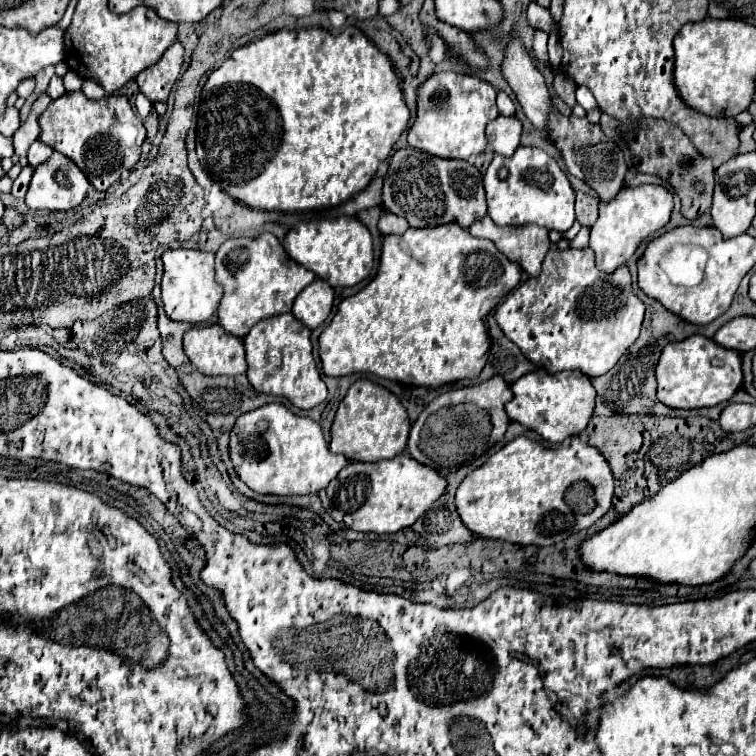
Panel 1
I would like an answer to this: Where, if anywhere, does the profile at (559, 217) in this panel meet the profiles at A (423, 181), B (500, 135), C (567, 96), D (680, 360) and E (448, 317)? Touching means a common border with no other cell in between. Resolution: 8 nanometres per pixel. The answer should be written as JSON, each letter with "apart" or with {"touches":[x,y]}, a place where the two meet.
{"A":{"touches":[484,193]},"B":{"touches":[509,155]},"C":"apart","D":"apart","E":"apart"}

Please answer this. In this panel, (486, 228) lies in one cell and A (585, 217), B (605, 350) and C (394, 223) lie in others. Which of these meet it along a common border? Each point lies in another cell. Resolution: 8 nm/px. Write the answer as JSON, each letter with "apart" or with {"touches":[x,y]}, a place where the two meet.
{"A":"apart","B":{"touches":[541,264]},"C":"apart"}

